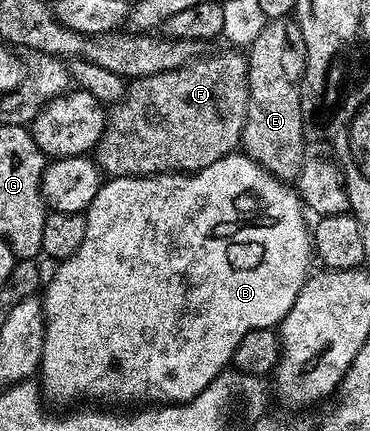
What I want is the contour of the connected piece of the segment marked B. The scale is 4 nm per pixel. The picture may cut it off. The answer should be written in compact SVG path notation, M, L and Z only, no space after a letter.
M237 151L237 152L235 152L235 153L228 153L228 154L227 154L227 155L226 155L226 156L225 156L225 157L223 157L223 158L222 158L222 159L218 159L218 163L210 163L210 167L206 167L206 168L205 168L205 169L199 169L199 170L198 170L198 172L197 172L197 173L159 173L159 174L158 174L158 175L157 175L157 176L156 176L156 177L113 177L113 178L111 178L111 179L108 179L108 180L105 180L105 181L104 181L104 182L103 182L103 184L101 184L101 186L100 186L100 190L99 190L99 191L98 191L98 195L94 195L94 203L93 203L93 204L92 204L92 206L91 206L91 207L90 207L90 208L89 208L89 209L87 209L87 210L86 210L86 216L87 216L87 218L88 218L88 222L87 222L87 223L86 223L86 239L82 239L82 247L78 247L78 251L74 251L74 255L70 255L70 259L66 259L66 260L65 260L65 261L61 261L61 262L59 262L59 264L57 264L57 265L56 265L56 266L55 266L55 268L53 268L53 269L56 269L56 270L54 270L54 271L53 271L53 273L52 273L52 278L50 278L50 279L49 279L49 281L48 281L48 278L47 278L47 281L46 281L46 284L45 284L45 285L44 285L44 286L43 286L43 289L42 289L42 300L43 300L43 303L44 303L44 346L43 346L43 347L42 347L42 359L41 359L41 360L40 360L40 368L39 368L39 370L38 370L38 384L39 384L39 386L40 386L40 388L41 388L41 390L42 390L42 393L43 393L43 396L44 396L44 397L45 397L45 398L47 398L47 400L48 400L48 401L49 401L49 402L52 402L52 401L76 401L76 402L72 402L72 403L80 403L80 402L83 402L83 401L80 401L80 400L82 400L82 399L83 399L83 397L85 397L85 399L86 399L86 400L88 400L88 401L85 401L85 402L88 402L88 403L104 403L104 402L100 402L100 401L140 401L140 402L136 402L136 403L155 403L155 404L156 404L156 405L180 405L180 404L181 404L181 403L183 403L183 401L189 401L189 400L190 400L190 399L194 399L194 395L198 395L198 391L202 391L202 390L203 390L203 389L204 389L204 388L206 388L206 387L207 387L207 385L209 385L209 384L210 384L210 383L211 383L211 381L213 381L213 379L215 379L215 377L217 377L217 376L218 376L218 375L219 375L219 373L222 373L222 372L224 372L224 370L225 370L225 369L227 369L227 368L229 368L229 366L231 366L231 364L232 364L232 356L233 356L233 355L234 355L234 347L238 347L238 342L240 342L240 340L242 340L242 339L243 339L243 338L244 338L244 337L245 337L245 336L246 336L246 335L247 335L247 334L248 334L248 332L249 332L249 331L258 331L258 330L259 330L259 329L276 329L276 328L277 328L277 326L279 326L279 324L280 324L280 322L281 322L281 321L283 321L283 320L284 320L284 316L285 316L285 315L286 315L286 314L287 314L287 313L288 313L288 312L289 312L289 311L290 311L290 307L294 307L294 299L298 299L298 291L302 291L302 287L303 287L303 286L304 286L304 283L305 283L305 281L307 281L307 280L308 280L308 278L309 278L309 276L310 276L310 268L309 268L309 269L308 269L308 260L310 260L310 259L311 259L311 260L313 260L313 257L314 257L314 250L313 250L313 248L312 248L312 234L311 234L311 232L310 232L310 221L309 221L309 225L308 225L308 221L307 221L307 219L306 219L306 218L304 218L304 216L306 216L306 210L305 210L305 208L304 208L304 206L303 206L303 204L302 204L302 202L301 202L301 199L300 199L300 194L299 194L299 193L297 193L297 192L296 192L296 190L295 190L295 188L293 188L293 186L292 186L292 185L291 185L291 184L288 184L288 183L285 183L285 182L283 182L283 181L279 181L279 180L278 180L278 178L277 178L277 177L275 177L275 175L273 175L273 173L271 173L271 172L270 172L270 171L266 171L266 170L265 170L265 169L264 169L264 168L262 168L262 167L261 167L261 165L259 165L259 163L257 163L257 162L256 162L256 161L255 161L255 160L254 160L254 159L250 159L250 158L249 158L249 157L248 157L248 156L247 156L247 155L245 155L245 154L244 154L244 153L243 153L243 152L240 152L240 151Z

